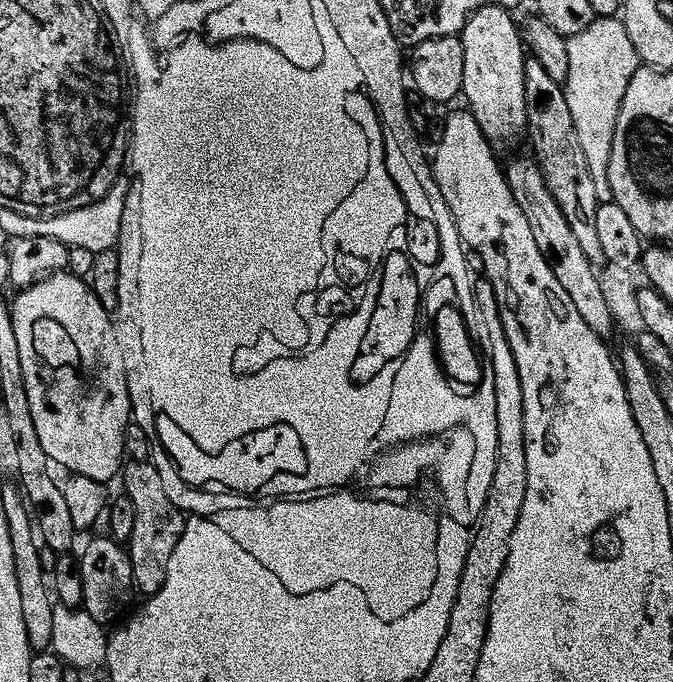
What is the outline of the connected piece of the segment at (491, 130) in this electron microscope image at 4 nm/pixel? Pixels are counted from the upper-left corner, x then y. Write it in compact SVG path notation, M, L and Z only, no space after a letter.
M491 4L480 8L468 17L464 29L458 33L462 42L462 89L463 99L468 99L467 111L478 122L482 134L488 139L489 144L512 144L516 139L525 135L528 119L526 118L526 94L524 93L524 62L526 49L522 43L518 24L512 21L513 13L506 8L498 8Z

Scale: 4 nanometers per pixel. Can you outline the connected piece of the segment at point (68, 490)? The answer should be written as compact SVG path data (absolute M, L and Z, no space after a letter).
M53 272L37 284L15 293L16 301L11 301L12 321L14 322L14 338L18 338L18 358L22 358L22 382L26 386L26 402L30 404L30 418L34 420L34 431L38 433L38 442L42 442L42 450L48 455L53 465L61 464L72 472L78 472L84 476L76 476L67 485L63 485L62 491L66 500L66 510L70 510L70 522L73 529L88 528L96 519L101 519L106 508L104 500L104 488L96 480L108 480L121 471L124 456L124 431L130 428L130 417L132 415L132 403L128 397L128 383L124 373L124 349L116 337L116 326L113 317L98 302L96 295L92 293L91 287L81 277L73 276L71 272Z

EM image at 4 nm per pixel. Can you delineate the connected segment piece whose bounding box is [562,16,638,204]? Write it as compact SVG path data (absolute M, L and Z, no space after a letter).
M602 16L590 22L582 34L567 37L570 54L570 70L564 79L563 90L570 106L570 118L574 118L580 130L582 151L589 163L594 181L597 203L612 203L612 191L608 180L610 146L614 138L614 126L620 113L620 103L626 94L626 86L638 67L638 57L626 34L623 19Z

